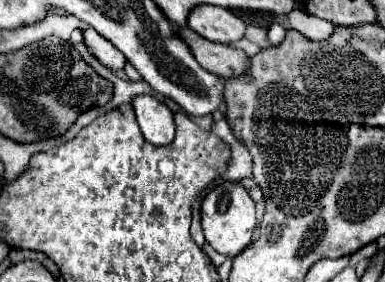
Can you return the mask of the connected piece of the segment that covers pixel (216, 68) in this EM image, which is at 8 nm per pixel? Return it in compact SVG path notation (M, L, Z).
M189 27L177 29L177 33L189 45L197 63L213 75L219 75L219 77L227 79L227 77L243 73L249 65L249 57L245 57L243 51L239 51L231 45L221 45L221 43L207 41L205 37L199 37Z

